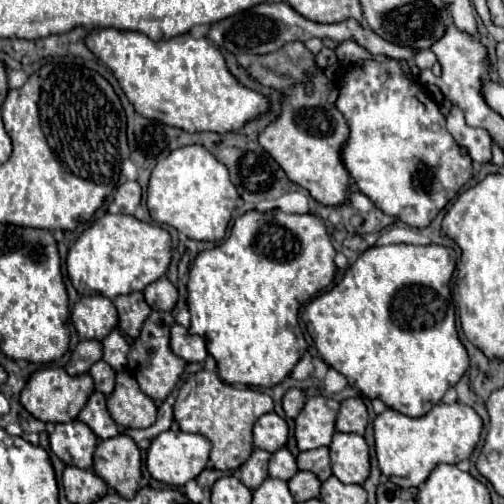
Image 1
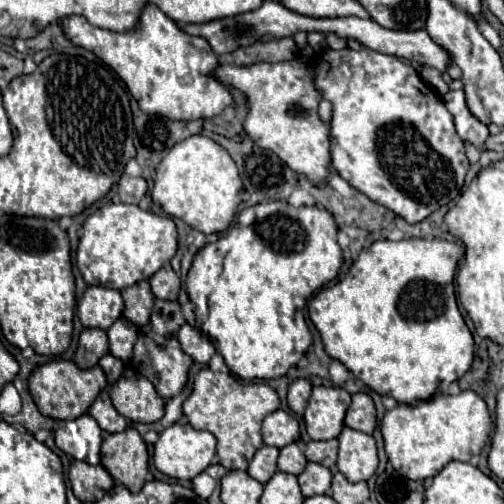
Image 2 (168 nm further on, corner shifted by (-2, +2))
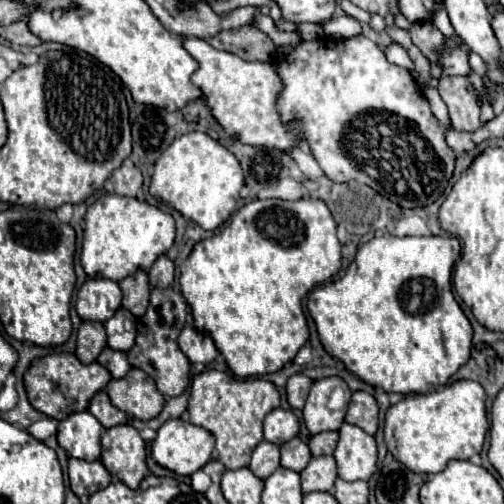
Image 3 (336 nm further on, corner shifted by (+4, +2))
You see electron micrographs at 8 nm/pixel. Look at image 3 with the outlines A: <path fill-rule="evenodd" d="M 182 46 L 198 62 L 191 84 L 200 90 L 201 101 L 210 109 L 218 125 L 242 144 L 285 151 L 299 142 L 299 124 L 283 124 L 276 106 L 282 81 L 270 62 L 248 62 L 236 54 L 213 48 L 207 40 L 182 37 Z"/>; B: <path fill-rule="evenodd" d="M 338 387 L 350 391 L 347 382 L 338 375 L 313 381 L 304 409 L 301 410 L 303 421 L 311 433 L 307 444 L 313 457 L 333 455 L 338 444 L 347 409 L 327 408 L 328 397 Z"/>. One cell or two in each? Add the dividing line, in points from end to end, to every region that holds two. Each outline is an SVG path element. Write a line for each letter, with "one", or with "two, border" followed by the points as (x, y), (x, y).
A: one
B: two, border (338, 431), (326, 430), (311, 435)

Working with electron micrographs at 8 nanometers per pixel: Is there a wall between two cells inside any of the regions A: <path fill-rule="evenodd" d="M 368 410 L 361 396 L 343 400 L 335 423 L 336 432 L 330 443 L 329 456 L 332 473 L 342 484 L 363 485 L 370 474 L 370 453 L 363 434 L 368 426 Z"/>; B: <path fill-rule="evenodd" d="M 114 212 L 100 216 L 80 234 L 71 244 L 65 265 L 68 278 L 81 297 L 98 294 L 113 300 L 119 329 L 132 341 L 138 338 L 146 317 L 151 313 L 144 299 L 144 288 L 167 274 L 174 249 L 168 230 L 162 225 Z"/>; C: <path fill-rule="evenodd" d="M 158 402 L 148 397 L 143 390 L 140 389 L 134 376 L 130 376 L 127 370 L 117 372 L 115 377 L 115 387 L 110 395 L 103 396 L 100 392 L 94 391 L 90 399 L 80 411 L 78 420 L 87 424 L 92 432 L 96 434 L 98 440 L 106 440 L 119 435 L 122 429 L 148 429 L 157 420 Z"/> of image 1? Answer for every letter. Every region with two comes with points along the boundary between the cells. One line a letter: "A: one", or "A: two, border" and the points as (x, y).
A: two, border (337, 431), (358, 433), (362, 436)
B: two, border (142, 291), (131, 291), (121, 294), (113, 300)
C: two, border (107, 397), (106, 406), (109, 415), (122, 428)

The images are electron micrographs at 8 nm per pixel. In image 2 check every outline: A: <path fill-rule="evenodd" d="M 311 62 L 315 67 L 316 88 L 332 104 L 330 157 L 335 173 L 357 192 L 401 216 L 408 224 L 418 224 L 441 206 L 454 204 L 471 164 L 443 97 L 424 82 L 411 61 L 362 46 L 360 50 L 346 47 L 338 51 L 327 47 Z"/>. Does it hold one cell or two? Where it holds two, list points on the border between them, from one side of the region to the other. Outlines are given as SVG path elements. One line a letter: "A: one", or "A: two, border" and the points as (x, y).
A: one

